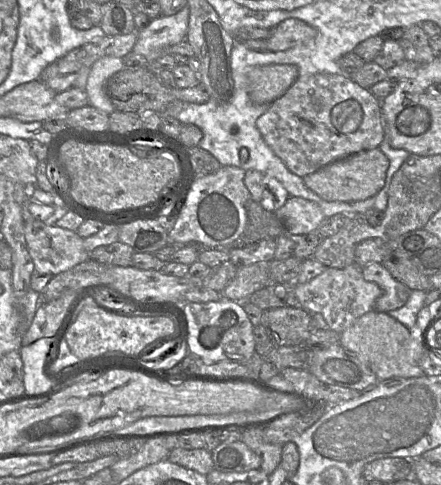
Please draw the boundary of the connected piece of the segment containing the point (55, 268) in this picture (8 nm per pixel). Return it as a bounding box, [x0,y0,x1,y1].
[24,220,89,275]

